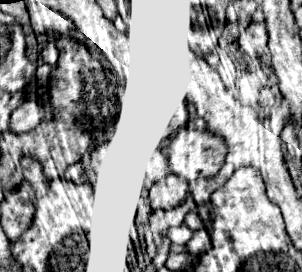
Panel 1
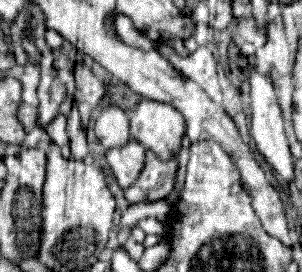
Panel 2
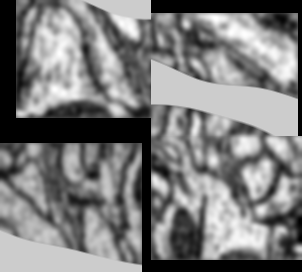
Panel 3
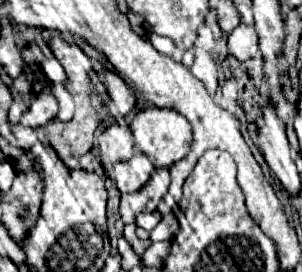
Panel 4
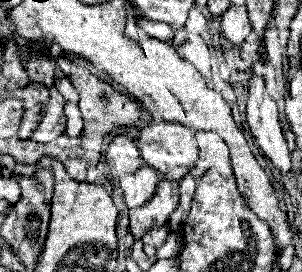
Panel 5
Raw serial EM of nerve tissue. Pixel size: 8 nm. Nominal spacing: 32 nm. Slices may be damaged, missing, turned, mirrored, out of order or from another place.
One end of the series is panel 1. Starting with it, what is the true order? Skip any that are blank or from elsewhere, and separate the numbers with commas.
1, 4, 5, 3, 2

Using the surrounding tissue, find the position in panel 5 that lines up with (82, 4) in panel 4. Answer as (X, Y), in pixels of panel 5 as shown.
(90, 21)

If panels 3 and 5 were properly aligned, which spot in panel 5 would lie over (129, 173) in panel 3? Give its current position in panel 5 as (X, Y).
(295, 26)

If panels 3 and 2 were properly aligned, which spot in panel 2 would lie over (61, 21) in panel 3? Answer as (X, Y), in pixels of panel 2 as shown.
(216, 161)

